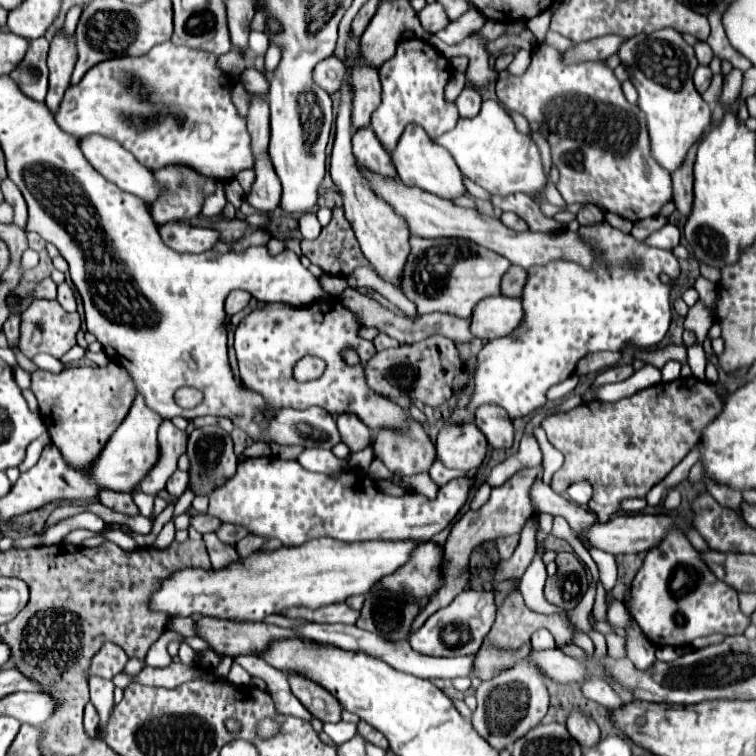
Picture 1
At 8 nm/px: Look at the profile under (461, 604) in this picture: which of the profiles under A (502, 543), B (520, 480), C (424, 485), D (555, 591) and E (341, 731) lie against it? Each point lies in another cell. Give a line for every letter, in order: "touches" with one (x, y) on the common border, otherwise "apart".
A: apart
B: touches (439, 609)
C: apart
D: apart
E: apart

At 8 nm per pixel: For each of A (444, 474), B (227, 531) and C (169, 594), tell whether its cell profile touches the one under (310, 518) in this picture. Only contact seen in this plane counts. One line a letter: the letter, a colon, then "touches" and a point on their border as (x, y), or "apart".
A: touches (451, 480)
B: touches (237, 525)
C: touches (353, 541)

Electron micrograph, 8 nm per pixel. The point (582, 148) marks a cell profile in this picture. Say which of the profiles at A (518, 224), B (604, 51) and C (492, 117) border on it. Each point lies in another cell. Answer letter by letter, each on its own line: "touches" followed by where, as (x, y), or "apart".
A: apart
B: touches (580, 60)
C: touches (502, 105)

